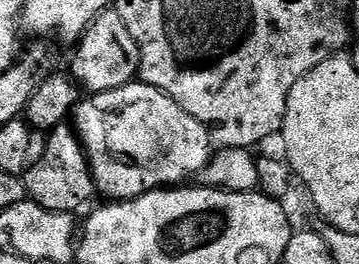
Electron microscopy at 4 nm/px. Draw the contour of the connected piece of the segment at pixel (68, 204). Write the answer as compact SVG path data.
M65 124L47 131L44 139L42 160L30 168L22 179L27 197L42 208L75 215L92 197L97 197L96 181L92 175L92 166L88 163L88 154L80 142L75 129Z

